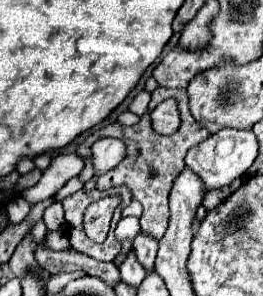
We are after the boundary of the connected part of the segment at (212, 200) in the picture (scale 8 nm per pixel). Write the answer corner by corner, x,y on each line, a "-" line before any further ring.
237,179
237,181
235,181
233,185
229,185
229,187
223,187
223,189
215,189
215,191
205,193
205,197
203,197
203,207
205,207
207,211
215,209
215,207
221,205
231,193
235,193
239,187
241,187
241,179

